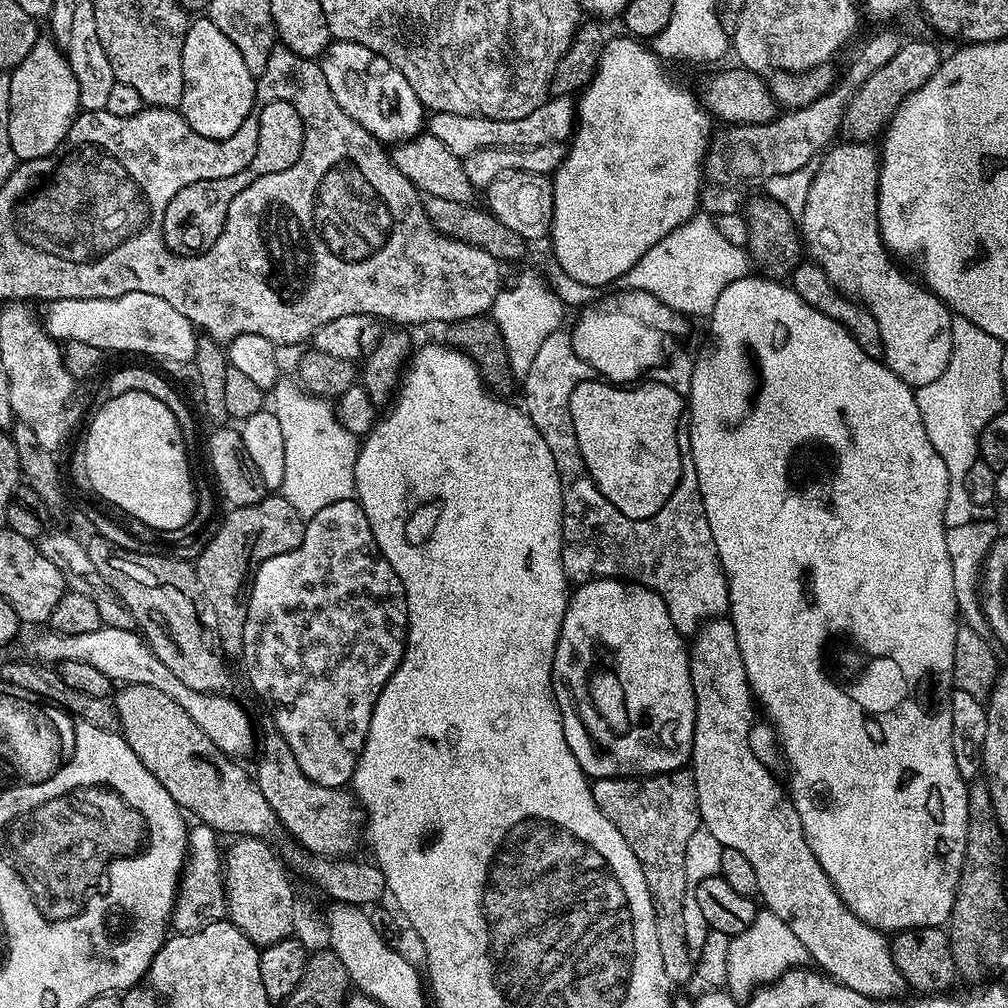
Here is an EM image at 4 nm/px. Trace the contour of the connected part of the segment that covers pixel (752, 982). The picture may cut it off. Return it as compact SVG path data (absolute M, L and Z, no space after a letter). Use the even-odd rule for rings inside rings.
M762 910L746 930L735 933L728 946L726 988L737 1000L747 999L759 987L770 984L791 968L803 967L809 961L808 951L794 932L774 913Z

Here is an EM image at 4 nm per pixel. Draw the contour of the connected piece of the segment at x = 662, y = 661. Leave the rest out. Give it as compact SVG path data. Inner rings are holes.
M593 578L583 581L577 588L580 589L577 592L575 589L569 595L566 614L562 618L562 630L556 643L556 653L552 663L552 689L556 695L556 704L560 707L562 714L566 742L578 766L584 771L585 776L597 780L604 780L607 776L625 778L659 776L661 772L683 769L692 759L696 703L694 702L694 686L690 682L689 649L686 647L685 637L681 636L670 618L670 610L666 610L666 602L662 602L662 598L654 590L623 578Z

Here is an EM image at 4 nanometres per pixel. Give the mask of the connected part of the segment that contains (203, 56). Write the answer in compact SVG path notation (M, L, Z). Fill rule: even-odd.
M200 18L200 20L193 19L188 25L188 33L184 39L184 45L182 46L182 78L184 79L184 93L180 99L178 111L180 115L186 118L186 122L189 126L198 134L202 134L203 138L216 140L230 138L230 136L242 126L243 119L250 114L256 104L257 77L252 76L250 70L246 70L246 62L242 62L242 54L238 54L238 46L234 46L234 42L230 42L230 38L226 38L226 34L222 34L222 30L218 30L218 26L214 26L214 22L210 22L207 18Z

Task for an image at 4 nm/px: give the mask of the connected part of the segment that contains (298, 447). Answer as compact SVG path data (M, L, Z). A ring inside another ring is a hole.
M287 378L277 383L270 400L276 403L274 411L286 442L286 474L279 489L286 502L290 502L300 516L307 518L330 506L330 502L353 499L358 438L342 426L335 407L325 397L315 396L299 383L291 384Z

